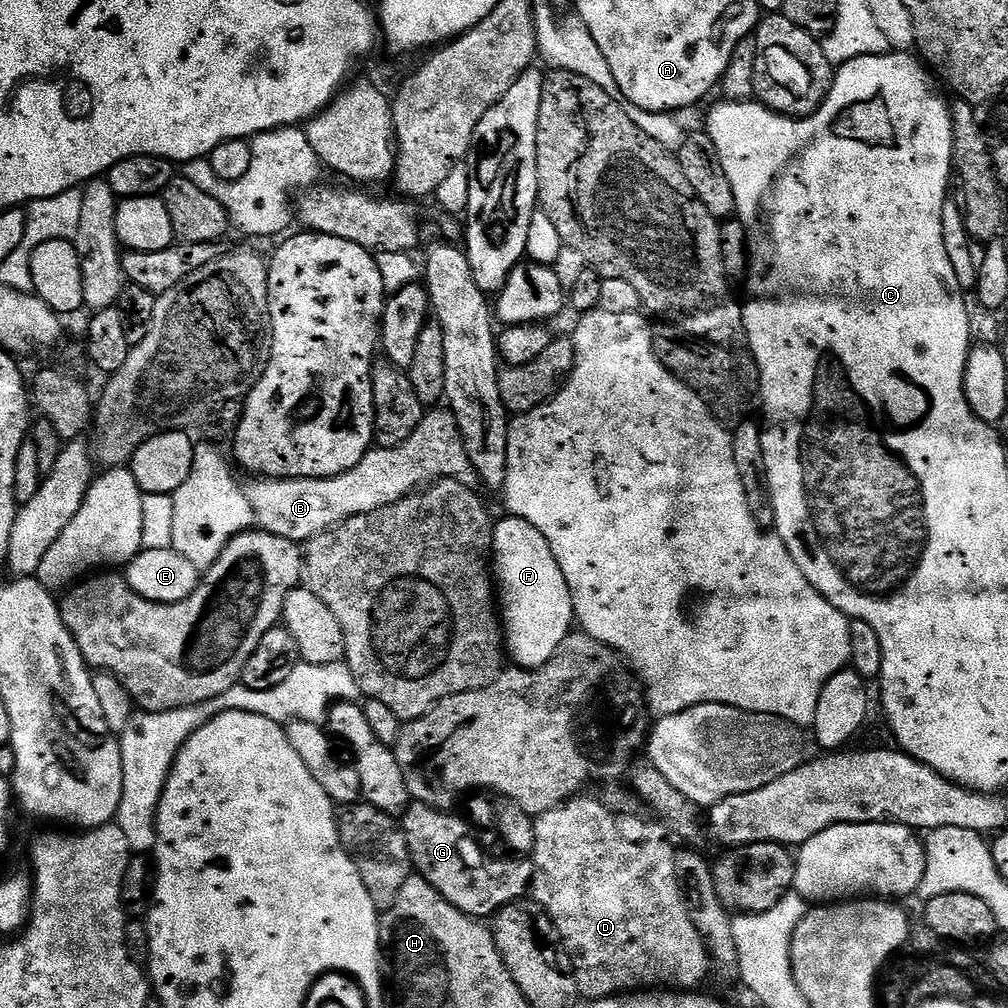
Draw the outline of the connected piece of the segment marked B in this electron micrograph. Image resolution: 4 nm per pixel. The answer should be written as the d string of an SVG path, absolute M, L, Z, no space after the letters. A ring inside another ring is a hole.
M440 410L425 414L418 430L414 430L406 442L393 448L373 447L358 466L337 476L310 480L253 479L248 492L246 488L246 504L251 519L252 516L256 519L255 527L278 538L307 542L358 514L390 506L421 486L442 479L471 481L474 476L472 463L460 439L456 418L451 411L436 411Z

